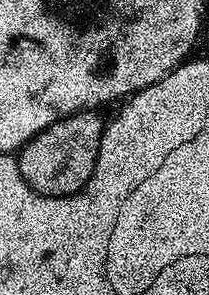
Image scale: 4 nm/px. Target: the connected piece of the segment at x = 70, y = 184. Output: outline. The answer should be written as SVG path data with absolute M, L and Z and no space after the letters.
M82 110L50 125L20 148L20 172L30 189L43 195L73 195L75 191L82 190L86 181L90 181L90 173L94 173L100 138L104 135L105 120L96 115L99 114L95 110Z

